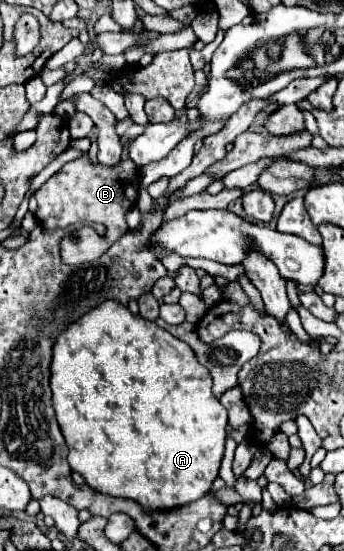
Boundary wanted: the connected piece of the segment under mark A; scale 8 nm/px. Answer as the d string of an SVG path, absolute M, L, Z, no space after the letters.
M101 303L91 313L83 315L75 323L69 323L55 341L53 359L51 359L51 391L53 391L53 409L57 415L57 423L65 437L69 449L69 465L73 471L85 477L85 483L99 493L113 495L113 497L127 497L141 503L145 509L171 509L179 505L193 503L201 499L209 489L213 479L219 475L223 449L225 449L225 435L227 435L227 409L219 403L219 399L211 393L211 375L207 367L199 365L195 353L187 343L173 337L165 329L157 327L155 323L143 319L141 315L133 315L123 303Z

